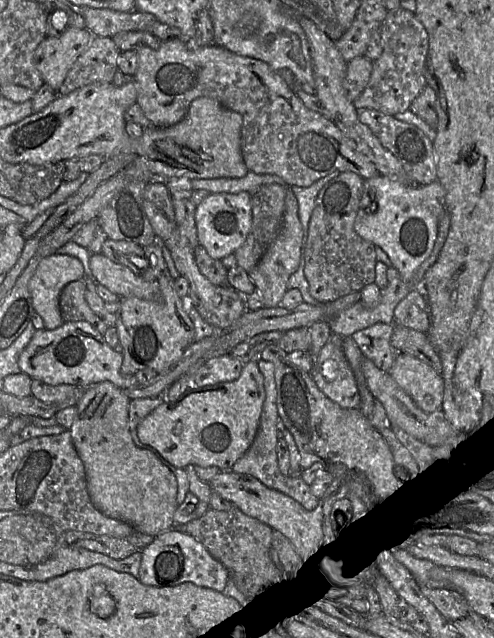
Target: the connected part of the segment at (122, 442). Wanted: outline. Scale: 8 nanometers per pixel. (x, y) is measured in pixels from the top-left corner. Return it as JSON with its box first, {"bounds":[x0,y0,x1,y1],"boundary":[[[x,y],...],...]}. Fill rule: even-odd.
{"bounds":[69,381,177,537],"boundary":[[[103,381],[88,386],[84,389],[81,398],[76,404],[75,417],[69,431],[73,446],[84,466],[87,492],[94,507],[104,515],[130,525],[135,531],[139,531],[155,537],[175,526],[173,515],[177,508],[177,481],[174,474],[166,466],[164,466],[151,451],[139,448],[134,444],[129,432],[129,402],[130,399],[125,395],[123,389],[117,387],[112,382]]]}

